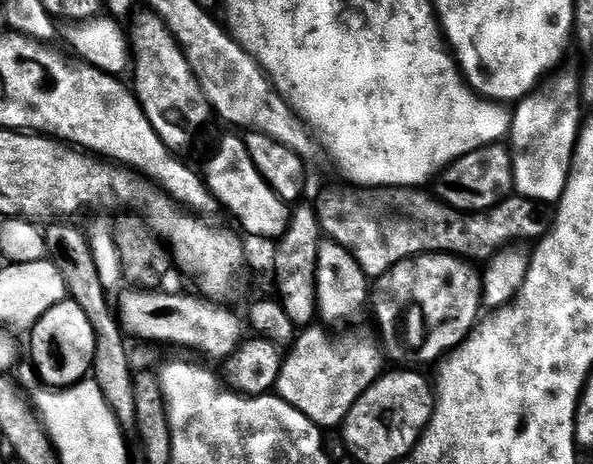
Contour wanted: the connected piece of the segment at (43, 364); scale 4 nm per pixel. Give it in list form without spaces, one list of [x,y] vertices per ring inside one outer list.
[[[67,298],[52,306],[52,310],[48,310],[48,314],[41,316],[29,329],[28,336],[34,343],[30,360],[47,389],[70,388],[91,375],[96,354],[96,334],[92,330],[92,322],[88,322],[88,314],[80,310],[75,300]]]

